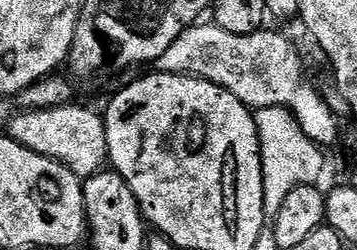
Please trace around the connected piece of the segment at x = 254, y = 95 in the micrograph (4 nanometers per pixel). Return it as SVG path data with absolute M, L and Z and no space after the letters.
M196 24L181 32L153 63L154 69L161 74L191 74L209 80L233 92L252 111L285 106L294 114L305 136L320 148L328 148L338 140L340 119L330 111L318 85L307 79L303 58L285 35L270 28L252 34L234 34L214 24L203 25Z

